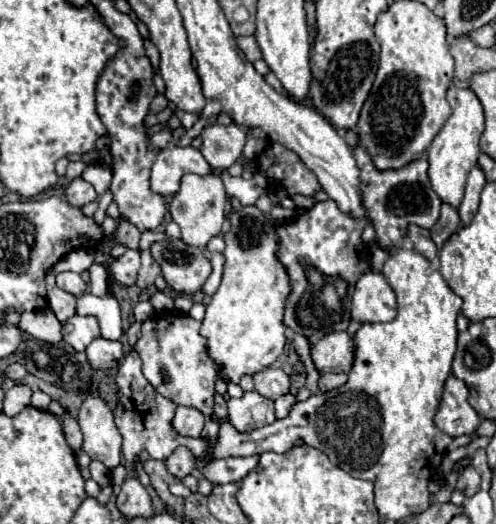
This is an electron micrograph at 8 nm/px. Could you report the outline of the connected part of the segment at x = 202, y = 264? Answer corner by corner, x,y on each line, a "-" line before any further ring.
164,238
150,246
152,258
162,268
162,276
168,286
178,294
192,294
202,288
212,272
210,260
200,248
192,248
182,240

